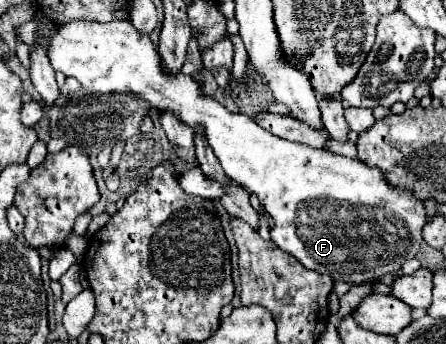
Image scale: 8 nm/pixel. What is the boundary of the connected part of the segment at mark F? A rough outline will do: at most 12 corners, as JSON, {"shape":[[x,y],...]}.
{"shape":[[74,19],[44,45],[92,93],[192,129],[306,269],[360,285],[422,245],[424,201],[378,167],[280,139],[130,21]]}

